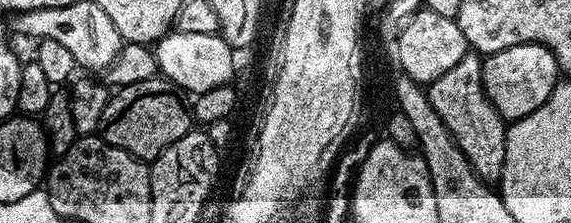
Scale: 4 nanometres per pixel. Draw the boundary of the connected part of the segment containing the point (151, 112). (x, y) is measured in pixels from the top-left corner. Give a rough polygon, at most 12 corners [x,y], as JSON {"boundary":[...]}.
{"boundary":[[154,78],[116,89],[99,135],[152,162],[194,124],[186,93]]}

